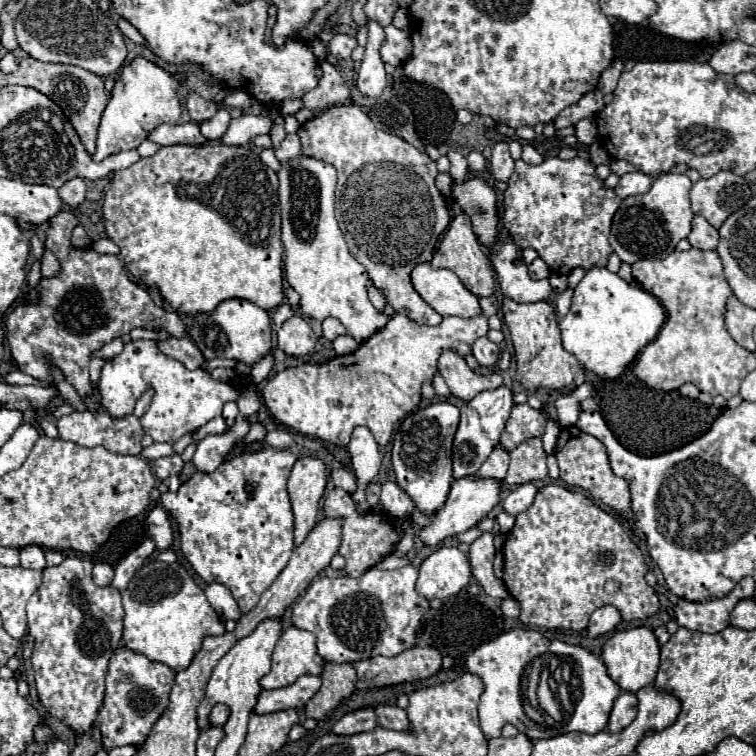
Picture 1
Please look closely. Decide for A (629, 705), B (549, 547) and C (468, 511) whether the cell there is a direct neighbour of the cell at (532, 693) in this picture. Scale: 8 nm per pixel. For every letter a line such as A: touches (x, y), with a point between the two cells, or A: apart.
A: touches (611, 709)
B: touches (530, 627)
C: apart

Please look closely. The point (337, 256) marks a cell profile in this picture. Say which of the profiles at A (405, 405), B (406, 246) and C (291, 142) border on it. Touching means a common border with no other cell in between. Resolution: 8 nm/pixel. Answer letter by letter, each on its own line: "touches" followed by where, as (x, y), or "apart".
A: touches (375, 331)
B: touches (346, 243)
C: touches (291, 157)

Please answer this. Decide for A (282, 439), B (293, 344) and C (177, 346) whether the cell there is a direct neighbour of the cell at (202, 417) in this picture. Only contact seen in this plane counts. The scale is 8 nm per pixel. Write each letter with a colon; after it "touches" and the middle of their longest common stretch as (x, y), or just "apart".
A: apart
B: apart
C: touches (174, 358)

